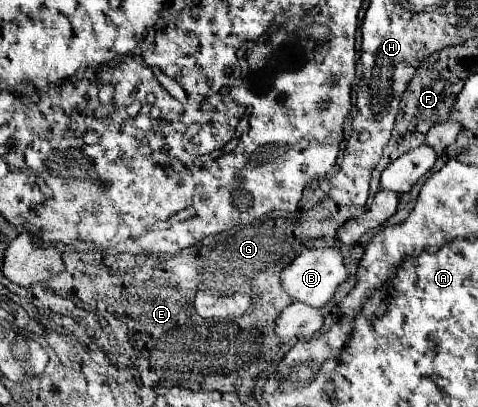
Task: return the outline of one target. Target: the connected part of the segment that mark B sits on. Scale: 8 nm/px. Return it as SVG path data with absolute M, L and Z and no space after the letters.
M313 248L313 250L303 250L283 272L281 272L281 282L287 290L287 294L293 300L301 300L311 306L325 306L335 290L349 278L349 272L343 262L343 254L339 248Z

